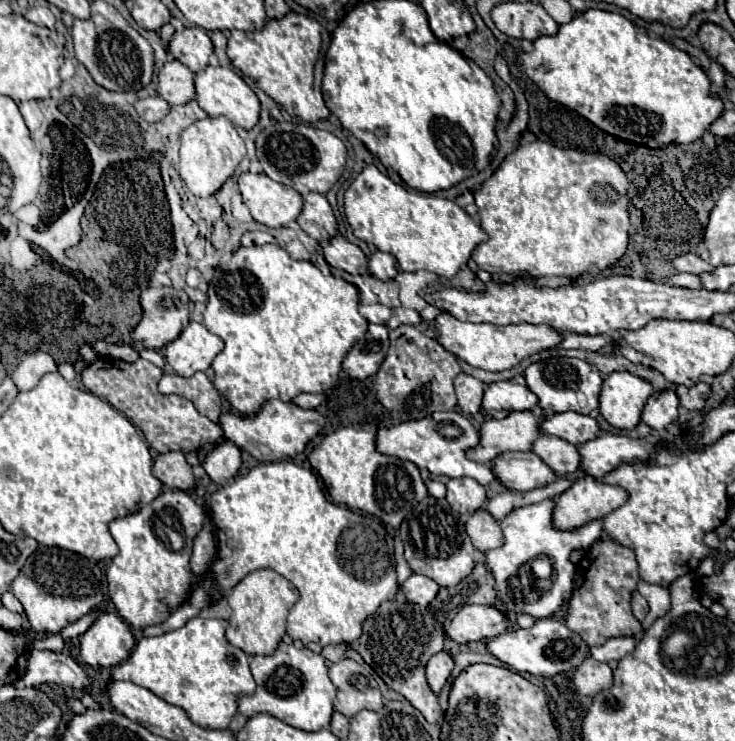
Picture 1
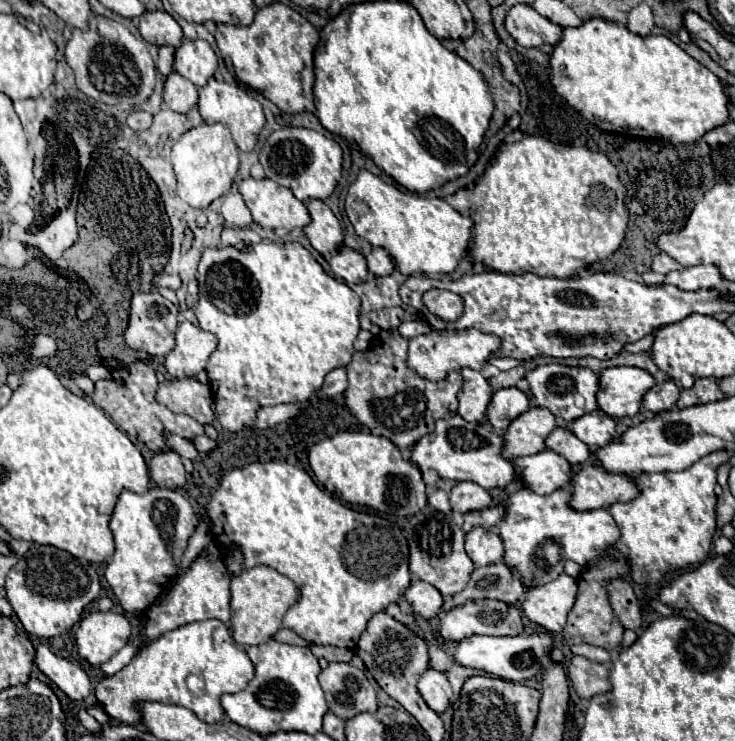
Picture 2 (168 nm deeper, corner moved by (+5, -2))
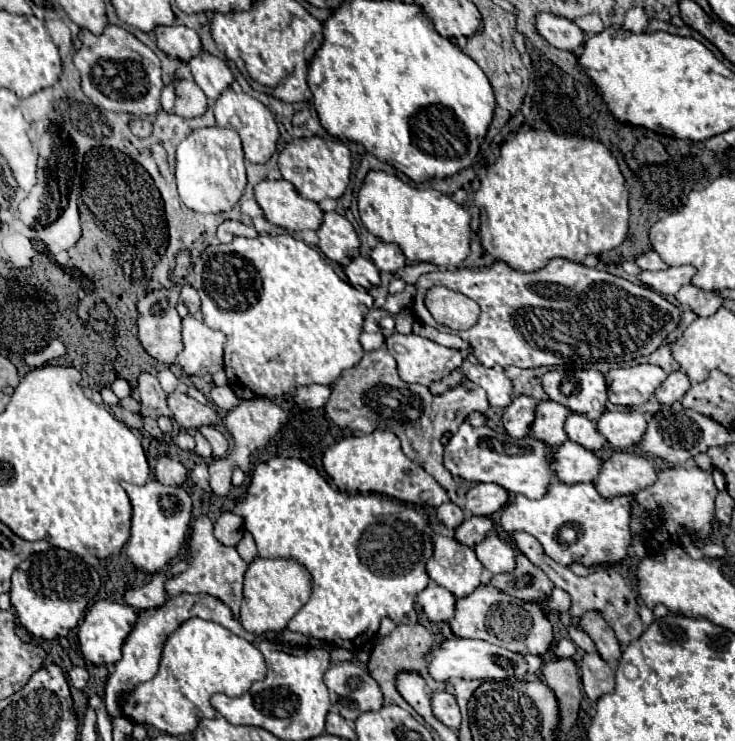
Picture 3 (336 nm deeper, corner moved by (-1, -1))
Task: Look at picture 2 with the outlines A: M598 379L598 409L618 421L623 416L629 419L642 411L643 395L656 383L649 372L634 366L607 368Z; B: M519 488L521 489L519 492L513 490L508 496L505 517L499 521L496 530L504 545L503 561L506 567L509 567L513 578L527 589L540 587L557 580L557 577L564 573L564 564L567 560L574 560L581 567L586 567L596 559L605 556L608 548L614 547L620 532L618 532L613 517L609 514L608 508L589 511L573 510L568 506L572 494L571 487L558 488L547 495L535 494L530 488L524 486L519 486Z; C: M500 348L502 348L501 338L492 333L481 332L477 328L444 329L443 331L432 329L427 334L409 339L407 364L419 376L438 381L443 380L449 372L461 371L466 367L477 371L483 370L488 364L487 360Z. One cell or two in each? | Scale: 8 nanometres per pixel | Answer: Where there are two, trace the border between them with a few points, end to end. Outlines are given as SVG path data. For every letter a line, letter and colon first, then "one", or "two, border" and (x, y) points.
A: one
B: one
C: one

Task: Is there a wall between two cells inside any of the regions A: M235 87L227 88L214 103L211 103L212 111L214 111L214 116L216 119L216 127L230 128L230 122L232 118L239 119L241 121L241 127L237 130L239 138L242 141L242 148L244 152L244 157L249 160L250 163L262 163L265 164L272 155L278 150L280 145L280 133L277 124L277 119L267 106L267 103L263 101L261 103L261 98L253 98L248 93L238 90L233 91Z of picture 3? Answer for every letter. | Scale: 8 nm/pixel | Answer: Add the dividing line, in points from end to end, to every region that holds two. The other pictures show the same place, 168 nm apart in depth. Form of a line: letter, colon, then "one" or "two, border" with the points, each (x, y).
A: one

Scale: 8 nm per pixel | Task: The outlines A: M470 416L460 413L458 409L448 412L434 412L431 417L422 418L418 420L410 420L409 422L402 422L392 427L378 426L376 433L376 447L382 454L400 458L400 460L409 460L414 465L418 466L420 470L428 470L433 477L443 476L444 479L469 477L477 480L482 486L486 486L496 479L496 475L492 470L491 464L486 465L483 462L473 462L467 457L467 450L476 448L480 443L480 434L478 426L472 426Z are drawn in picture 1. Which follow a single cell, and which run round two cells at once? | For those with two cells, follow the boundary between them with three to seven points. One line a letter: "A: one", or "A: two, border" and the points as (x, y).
A: one

